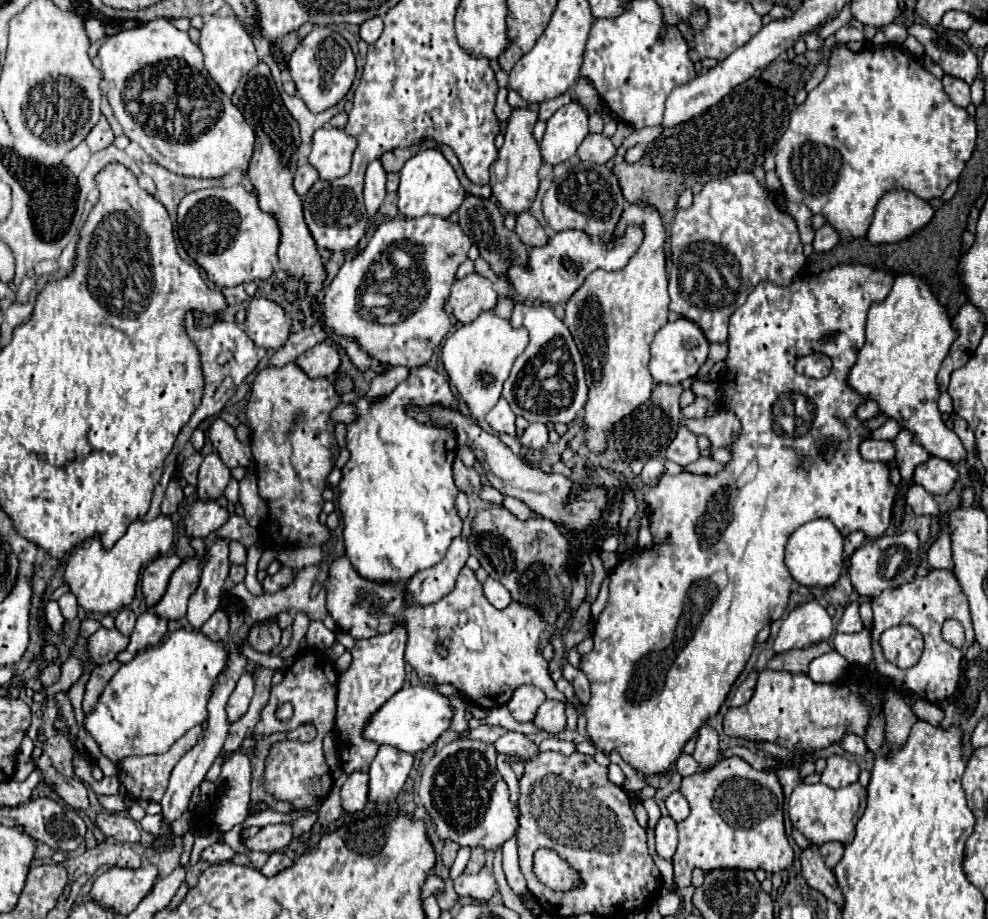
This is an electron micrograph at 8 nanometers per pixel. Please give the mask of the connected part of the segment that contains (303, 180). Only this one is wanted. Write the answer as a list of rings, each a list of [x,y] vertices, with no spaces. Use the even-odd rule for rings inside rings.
[[[302,164],[298,166],[296,176],[294,176],[294,190],[298,192],[298,196],[304,196],[316,180],[318,180],[316,168],[312,168],[310,164]]]

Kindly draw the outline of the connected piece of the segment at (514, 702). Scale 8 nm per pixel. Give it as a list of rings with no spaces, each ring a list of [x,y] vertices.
[[[520,686],[512,694],[512,698],[508,702],[508,710],[516,722],[532,722],[544,700],[546,700],[546,696],[544,696],[544,692],[540,692],[540,688]]]

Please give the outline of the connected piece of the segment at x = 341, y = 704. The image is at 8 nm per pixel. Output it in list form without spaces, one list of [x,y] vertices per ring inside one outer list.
[[[396,626],[388,634],[380,634],[374,638],[358,640],[352,652],[352,664],[346,672],[340,674],[338,680],[338,714],[336,714],[336,740],[338,752],[342,760],[342,770],[352,774],[354,770],[368,770],[370,762],[378,752],[378,744],[372,740],[364,740],[364,724],[368,724],[368,716],[404,686],[404,644],[406,644],[406,630]]]

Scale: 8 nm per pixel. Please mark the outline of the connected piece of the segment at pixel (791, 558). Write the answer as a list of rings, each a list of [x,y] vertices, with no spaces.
[[[828,518],[806,522],[790,536],[786,544],[786,566],[794,580],[806,588],[832,586],[842,572],[842,546],[844,536]]]

